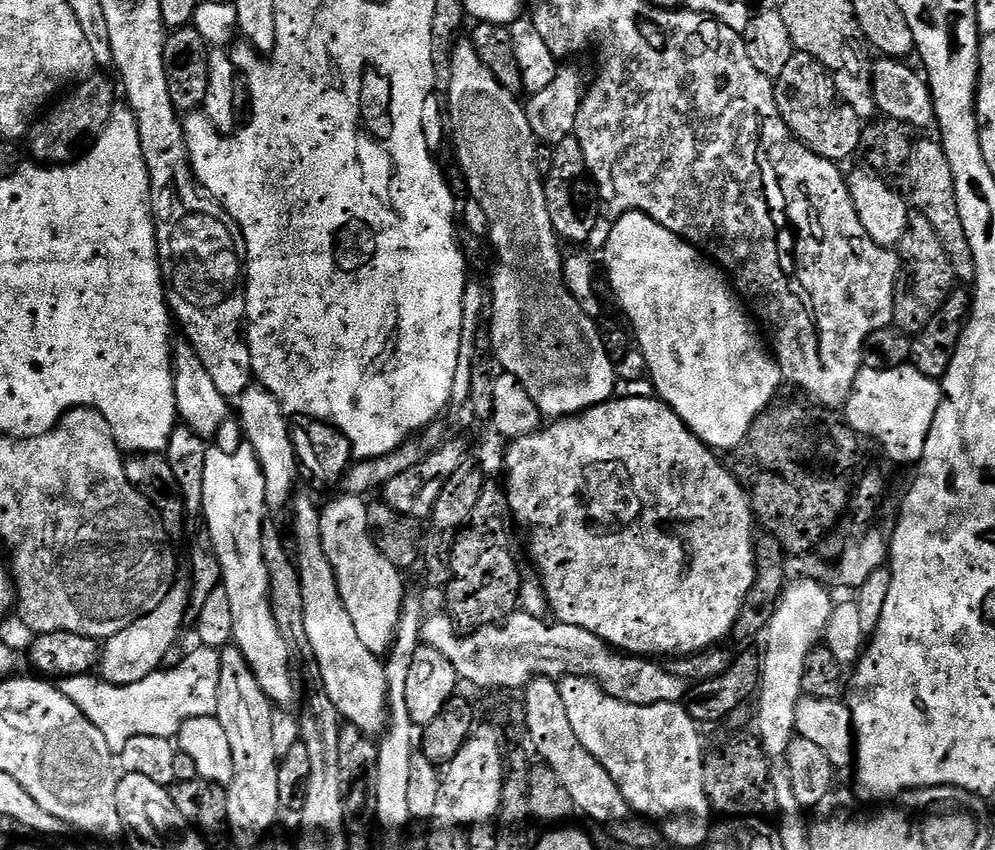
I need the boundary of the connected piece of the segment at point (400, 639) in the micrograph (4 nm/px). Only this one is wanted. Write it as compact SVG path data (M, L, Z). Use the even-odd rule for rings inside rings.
M412 594L405 595L404 610L400 614L400 624L396 627L396 639L393 640L392 649L388 651L384 660L384 673L388 679L388 711L390 715L388 727L379 741L375 819L378 821L379 827L381 824L382 827L389 828L392 832L413 823L409 801L410 762L414 755L414 741L418 736L418 728L410 718L410 710L406 710L406 678L410 675L414 654L422 646L422 625L425 619L426 611L424 612L423 602Z

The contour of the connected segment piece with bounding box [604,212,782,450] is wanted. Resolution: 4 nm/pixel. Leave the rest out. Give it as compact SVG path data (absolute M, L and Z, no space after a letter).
M627 212L627 214L617 217L612 224L604 250L608 266L608 278L612 286L612 292L616 295L617 302L620 303L621 310L628 315L629 321L627 320L627 323L634 333L635 343L638 345L640 353L646 358L648 376L650 381L652 380L653 386L656 387L655 395L663 400L665 404L669 404L684 419L686 427L698 439L703 440L709 448L713 450L721 450L720 448L735 450L739 448L740 443L748 439L748 432L751 430L755 420L760 417L761 412L777 399L778 393L776 391L779 390L780 384L782 385L780 366L776 363L775 355L770 351L765 337L763 335L760 337L752 329L752 324L754 325L753 317L750 315L749 309L742 303L741 297L734 291L729 277L724 275L717 265L710 266L702 261L703 257L695 245L681 239L680 236L666 229L664 225L658 223L658 221L652 219L644 212Z

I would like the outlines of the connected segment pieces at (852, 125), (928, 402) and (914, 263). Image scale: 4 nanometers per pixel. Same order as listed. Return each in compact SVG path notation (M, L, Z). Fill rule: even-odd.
M793 51L782 74L775 77L774 87L778 114L786 122L792 135L811 152L824 160L841 162L840 160L846 159L847 156L861 151L862 122L858 114L854 114L854 110L850 110L850 106L841 100L827 70L810 54Z
M863 367L846 405L846 421L861 437L874 436L896 464L919 465L934 414L938 414L942 384L917 368Z
M915 210L909 214L908 228L902 234L898 255L902 265L902 279L896 290L892 319L895 327L915 334L928 325L930 318L942 310L946 298L950 298L952 289L958 284L956 271L952 268L946 246L942 246L942 238L938 238L934 226L930 226L930 221Z

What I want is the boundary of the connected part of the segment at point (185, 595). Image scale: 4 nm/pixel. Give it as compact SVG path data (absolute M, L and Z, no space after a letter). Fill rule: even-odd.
M184 578L177 579L162 606L150 610L150 614L138 618L138 622L126 626L126 630L103 641L98 665L99 675L112 684L129 684L142 682L142 678L154 674L165 663L163 660L171 654L172 647L180 636L180 627L188 616L188 600L191 596L191 583Z

